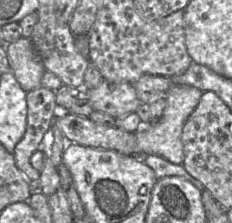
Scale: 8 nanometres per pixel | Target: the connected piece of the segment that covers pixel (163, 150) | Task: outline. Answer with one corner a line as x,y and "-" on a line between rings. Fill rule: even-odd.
173,84
166,92
166,107
161,119
155,124
142,125
135,132
139,153
143,156
160,156
173,164
183,164
184,153
181,139
183,126
197,107
202,94
203,92
195,87

